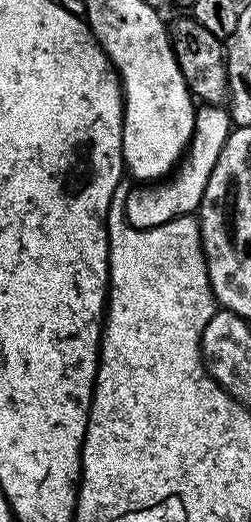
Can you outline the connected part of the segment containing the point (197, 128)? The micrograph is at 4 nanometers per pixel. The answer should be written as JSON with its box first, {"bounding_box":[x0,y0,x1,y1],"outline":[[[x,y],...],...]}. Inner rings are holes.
{"bounding_box":[125,121,231,229],"outline":[[[226,121],[223,123],[195,122],[193,137],[190,139],[187,152],[173,173],[163,181],[142,185],[139,186],[142,187],[140,189],[134,191],[132,189],[127,192],[125,215],[129,224],[138,229],[158,228],[170,220],[197,212],[199,204],[202,203],[208,179],[216,167],[224,141],[227,140],[231,130],[231,124]]]}

